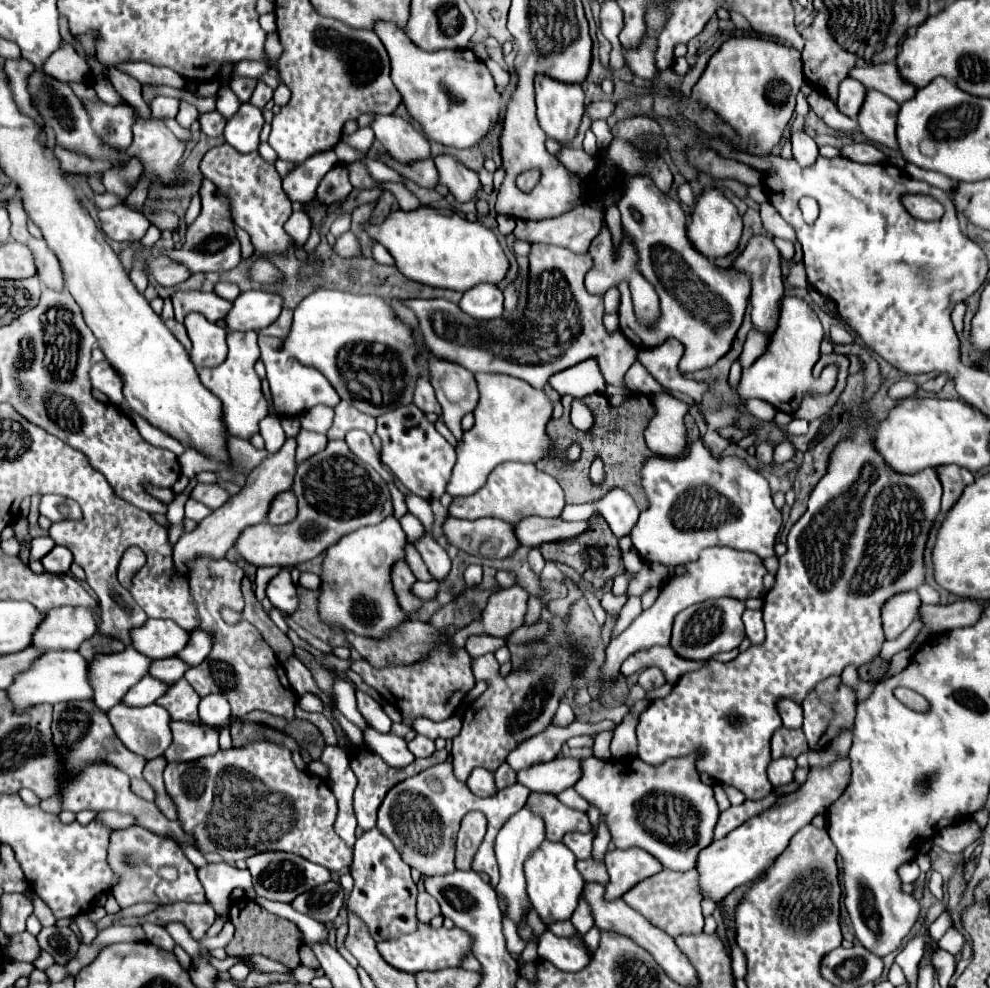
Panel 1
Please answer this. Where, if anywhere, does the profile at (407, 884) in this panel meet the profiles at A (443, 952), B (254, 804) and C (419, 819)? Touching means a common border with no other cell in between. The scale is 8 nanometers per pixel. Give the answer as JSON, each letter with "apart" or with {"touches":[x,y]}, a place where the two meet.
{"A":{"touches":[399,935]},"B":{"touches":[351,859]},"C":{"touches":[394,845]}}

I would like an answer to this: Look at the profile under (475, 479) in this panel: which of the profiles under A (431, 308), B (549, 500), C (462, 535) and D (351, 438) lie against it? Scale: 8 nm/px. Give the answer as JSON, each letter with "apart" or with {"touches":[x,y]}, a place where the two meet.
{"A":{"touches":[511,375]},"B":{"touches":[490,473]},"C":"apart","D":"apart"}

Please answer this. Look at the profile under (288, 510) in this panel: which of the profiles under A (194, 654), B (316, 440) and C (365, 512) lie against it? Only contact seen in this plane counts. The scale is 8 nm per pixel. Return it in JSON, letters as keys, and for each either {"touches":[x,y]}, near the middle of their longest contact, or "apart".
{"A":"apart","B":"apart","C":{"touches":[296,514]}}

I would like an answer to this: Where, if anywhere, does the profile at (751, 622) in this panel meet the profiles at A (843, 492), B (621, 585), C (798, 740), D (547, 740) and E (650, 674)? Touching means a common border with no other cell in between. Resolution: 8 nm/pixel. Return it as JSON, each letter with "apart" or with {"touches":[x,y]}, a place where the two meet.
{"A":{"touches":[764,629]},"B":"apart","C":"apart","D":"apart","E":"apart"}

